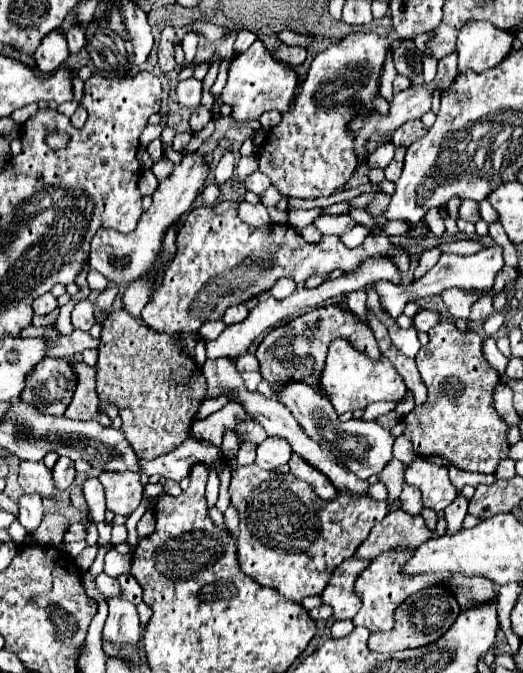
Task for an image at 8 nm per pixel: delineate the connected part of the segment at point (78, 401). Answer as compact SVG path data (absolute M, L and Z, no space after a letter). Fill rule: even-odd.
M68 359L72 365L74 365L74 371L78 373L78 387L76 387L76 393L74 393L74 399L70 403L70 407L66 409L66 417L70 419L94 419L97 420L104 427L109 427L112 420L105 414L99 414L98 412L98 395L96 395L96 377L94 377L94 367L88 367L86 363L74 363L72 359Z

